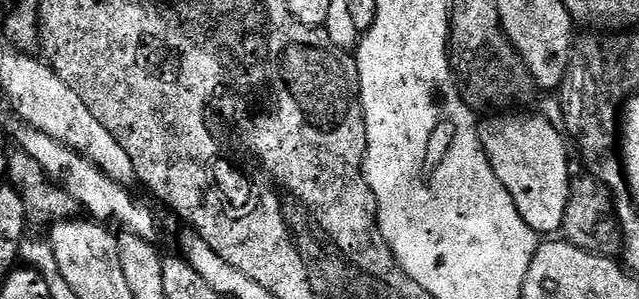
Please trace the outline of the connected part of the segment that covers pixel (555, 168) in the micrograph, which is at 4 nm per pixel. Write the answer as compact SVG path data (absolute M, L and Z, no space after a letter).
M520 112L515 116L488 116L479 123L480 145L498 180L516 202L518 212L527 226L538 236L552 236L566 222L568 214L568 150L564 147L565 135L555 130L544 118L535 118L532 112Z

